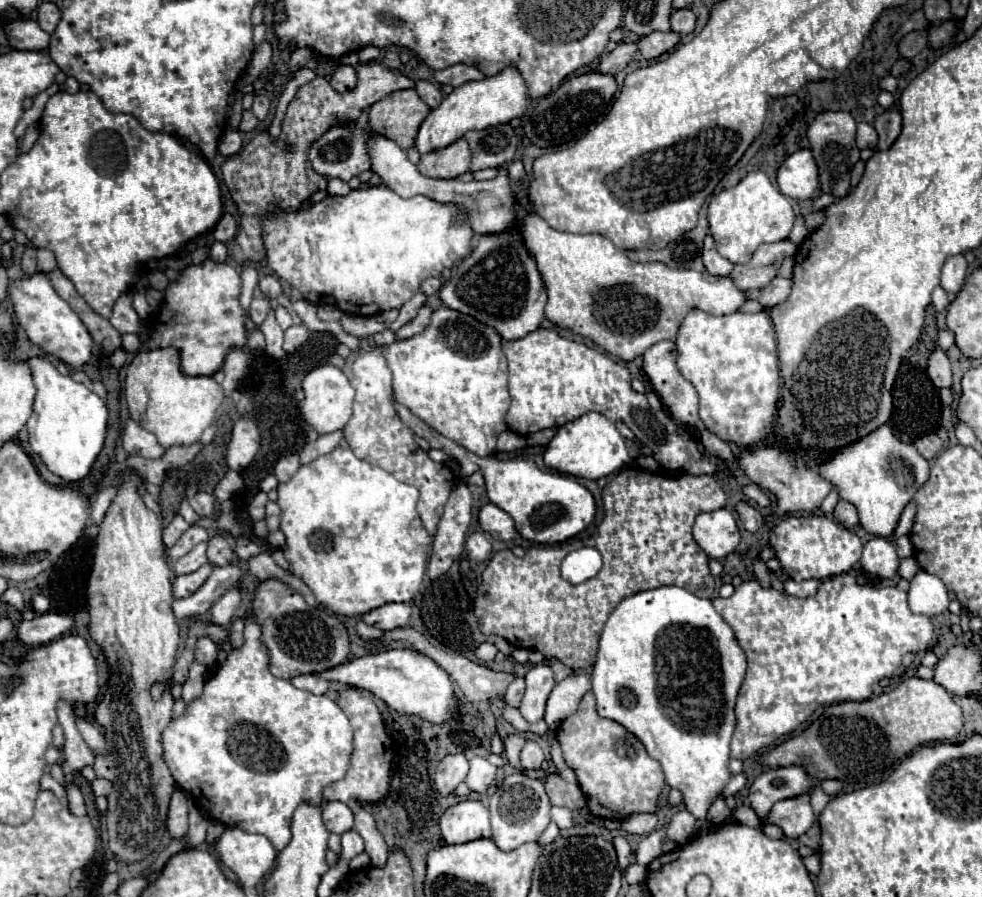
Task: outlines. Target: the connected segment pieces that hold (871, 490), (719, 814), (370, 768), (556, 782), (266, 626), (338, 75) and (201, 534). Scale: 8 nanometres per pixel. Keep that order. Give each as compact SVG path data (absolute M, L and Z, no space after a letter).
M880 426L846 450L838 450L830 462L818 468L818 472L838 488L842 500L856 506L860 526L868 534L886 538L892 538L904 506L930 476L928 462L912 444L902 444L888 426Z
M716 800L714 806L708 810L708 816L706 816L706 818L708 818L710 822L718 824L718 822L724 822L728 816L730 816L730 808L724 804L724 800Z
M358 688L342 690L340 698L338 698L338 706L344 710L344 714L348 716L348 720L352 724L354 752L352 752L352 760L350 760L350 770L346 772L346 776L342 780L324 788L324 798L344 802L354 812L354 802L358 802L358 800L378 802L388 794L388 788L390 788L388 772L390 772L390 764L392 764L392 756L394 756L394 744L392 744L392 738L386 734L384 720L382 720L378 706L374 704L374 700L370 696L362 694L362 690L358 690Z
M550 774L548 780L544 782L544 786L546 786L546 792L548 792L550 802L554 806L564 806L564 808L576 810L576 808L582 808L586 804L586 798L584 798L580 786L570 784L556 774Z
M268 578L256 588L254 600L250 602L250 614L246 614L246 616L252 616L252 610L254 610L254 614L258 614L256 622L262 628L262 642L270 656L270 670L278 678L292 680L292 678L304 676L304 674L318 674L318 672L336 668L348 660L350 640L348 640L346 626L338 620L338 616L334 616L334 614L328 616L324 608L310 608L300 594L296 594L290 586L286 586L278 578Z
M338 66L330 78L330 86L336 92L348 92L356 86L356 72L352 66Z
M190 526L190 528L180 536L180 540L174 544L174 548L168 550L168 558L176 562L176 560L182 558L184 554L188 554L196 544L206 542L208 538L210 538L210 534L208 534L202 526Z

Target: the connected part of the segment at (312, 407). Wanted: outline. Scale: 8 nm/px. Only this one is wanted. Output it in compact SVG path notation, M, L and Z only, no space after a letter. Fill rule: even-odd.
M318 366L312 372L306 374L302 380L304 388L304 402L300 406L302 418L322 436L322 434L332 434L336 430L344 430L348 424L348 418L352 418L352 402L354 402L354 388L350 386L348 376L336 368L336 366Z

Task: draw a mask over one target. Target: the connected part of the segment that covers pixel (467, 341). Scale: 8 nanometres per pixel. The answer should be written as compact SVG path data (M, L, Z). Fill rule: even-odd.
M442 306L432 314L430 324L422 334L416 334L410 340L396 340L390 346L382 346L382 350L394 374L392 384L398 404L406 406L414 416L424 420L446 438L464 446L466 450L478 456L488 456L492 452L498 436L508 428L506 412L510 406L508 366L502 352L502 340L496 330L480 324L472 316Z

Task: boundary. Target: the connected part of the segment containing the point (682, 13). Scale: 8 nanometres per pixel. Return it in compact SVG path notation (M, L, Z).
M690 8L674 10L672 16L670 16L672 30L678 32L678 34L690 34L694 30L694 22L696 22L696 16L694 16L694 12Z

